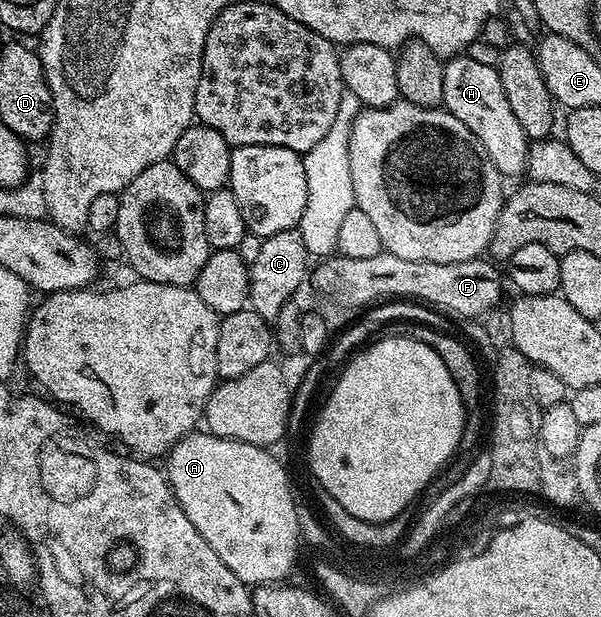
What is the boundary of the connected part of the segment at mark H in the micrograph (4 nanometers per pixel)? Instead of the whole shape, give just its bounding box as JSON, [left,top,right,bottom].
[442,53,529,176]

